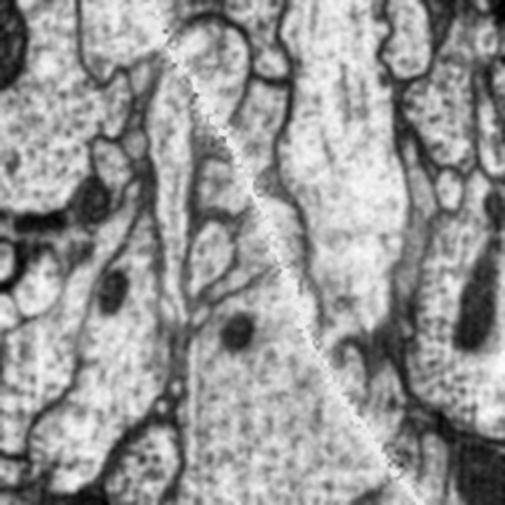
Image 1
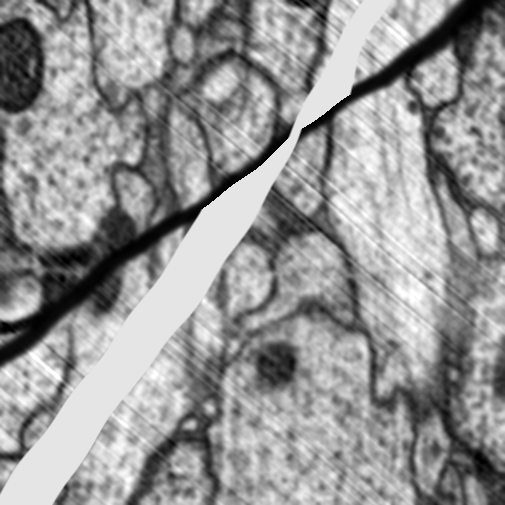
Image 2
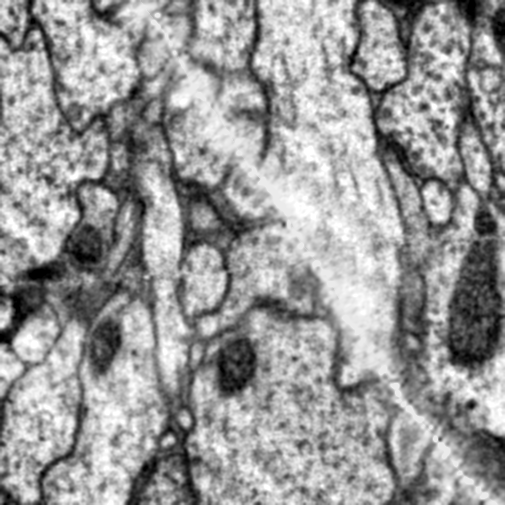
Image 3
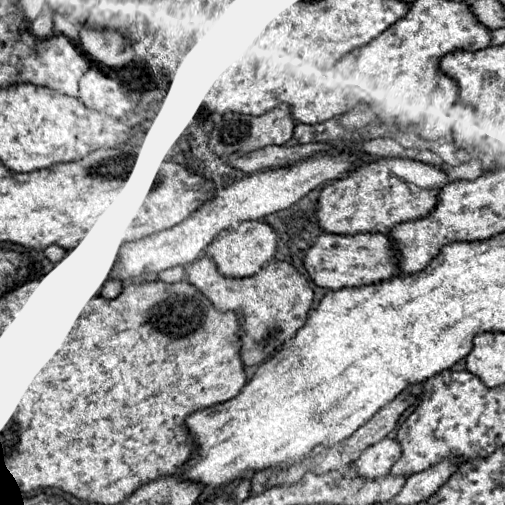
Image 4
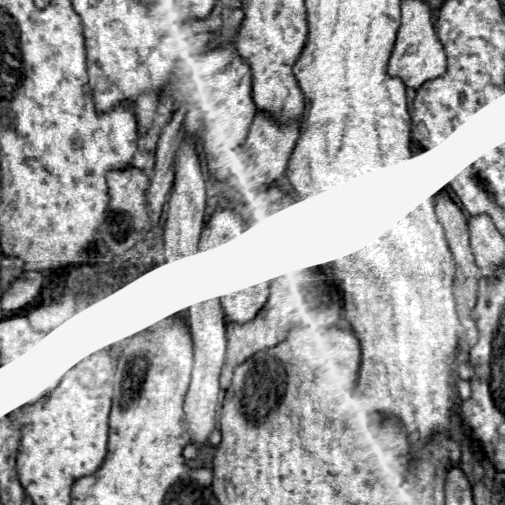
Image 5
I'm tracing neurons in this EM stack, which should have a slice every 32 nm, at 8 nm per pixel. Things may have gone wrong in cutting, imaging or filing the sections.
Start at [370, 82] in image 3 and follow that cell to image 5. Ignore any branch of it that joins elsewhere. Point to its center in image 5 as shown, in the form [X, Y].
[417, 56]

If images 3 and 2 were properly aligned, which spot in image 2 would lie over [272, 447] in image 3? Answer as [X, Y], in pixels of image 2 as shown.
[309, 456]

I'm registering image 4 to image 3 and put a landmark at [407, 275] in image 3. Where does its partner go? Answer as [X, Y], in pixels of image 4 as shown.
[303, 456]

